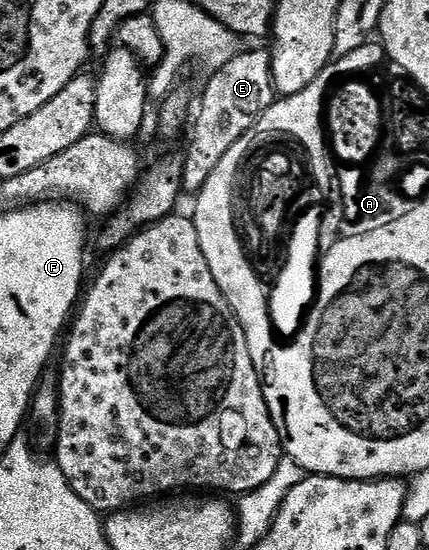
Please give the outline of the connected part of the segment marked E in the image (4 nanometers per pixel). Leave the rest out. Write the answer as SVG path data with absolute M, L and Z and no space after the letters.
M241 49L211 77L200 98L200 115L197 118L195 115L190 126L192 140L188 154L183 155L185 191L200 191L206 180L210 180L225 165L234 143L241 141L249 130L256 127L261 116L278 100L276 85L272 82L272 55L267 49Z

